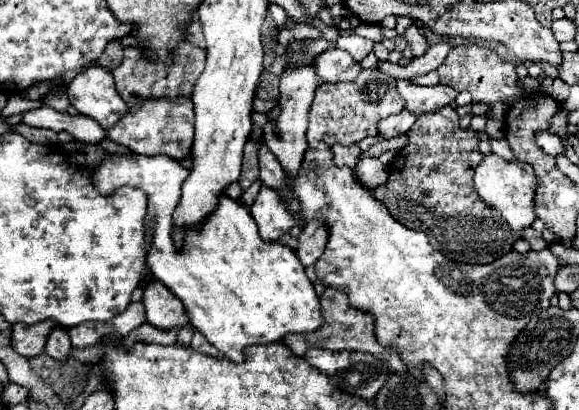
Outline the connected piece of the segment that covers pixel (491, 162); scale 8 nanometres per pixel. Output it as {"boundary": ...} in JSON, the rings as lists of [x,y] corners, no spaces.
{"boundary":[[[487,154],[483,158],[483,164],[477,166],[475,170],[475,190],[479,198],[489,204],[491,208],[499,210],[501,216],[509,222],[511,230],[515,232],[517,238],[523,238],[523,230],[533,224],[535,216],[535,190],[537,190],[537,180],[533,174],[533,168],[523,162],[505,162],[497,154]]]}

